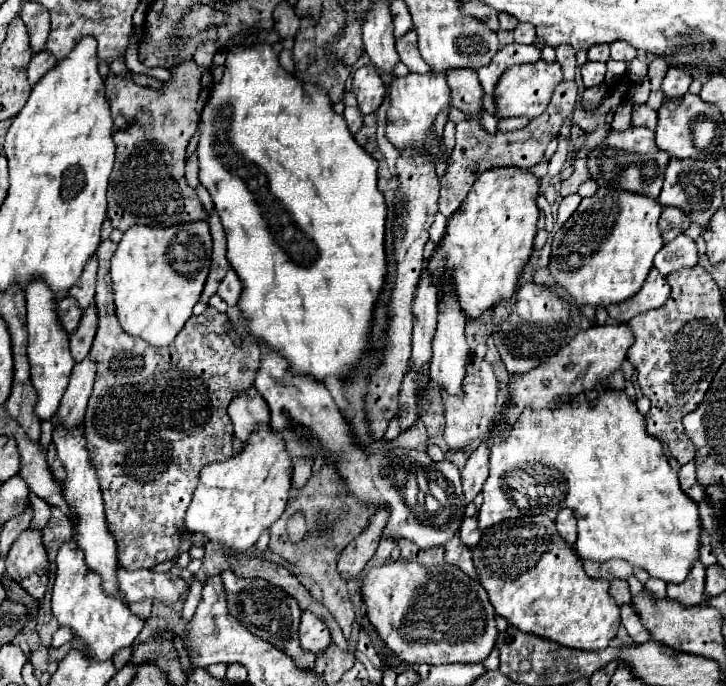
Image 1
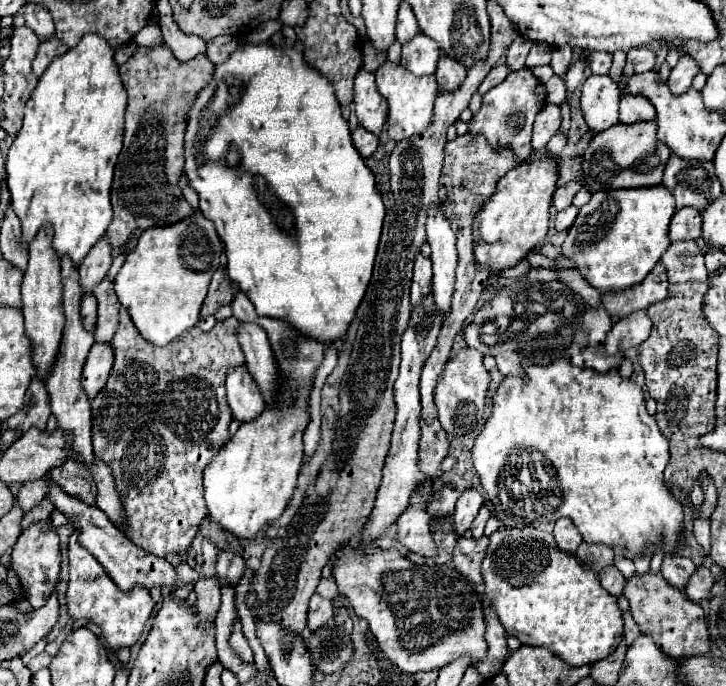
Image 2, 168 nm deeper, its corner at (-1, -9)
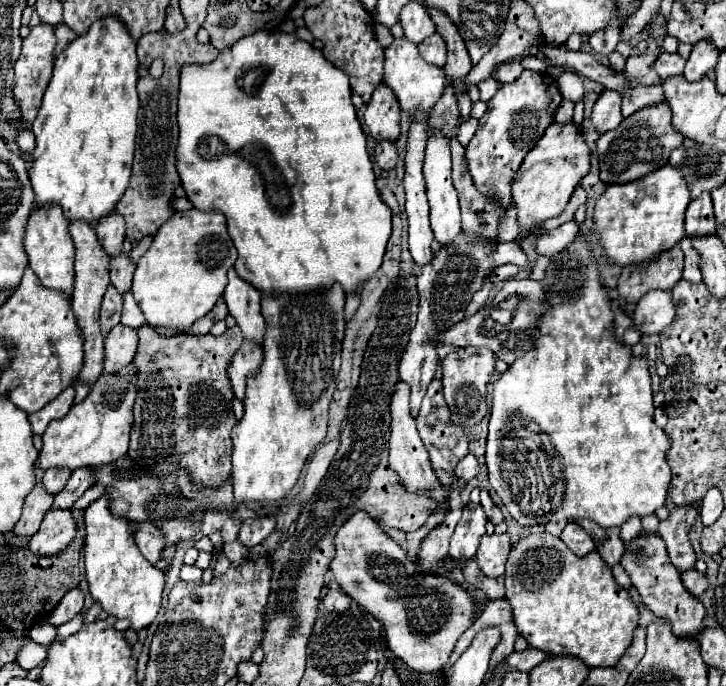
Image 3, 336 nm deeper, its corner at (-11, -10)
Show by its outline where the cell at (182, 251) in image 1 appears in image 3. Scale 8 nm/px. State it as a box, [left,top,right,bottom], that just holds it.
[133,209,237,329]

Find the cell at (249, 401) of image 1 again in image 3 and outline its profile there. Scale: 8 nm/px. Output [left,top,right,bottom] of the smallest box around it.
[227,341,263,399]

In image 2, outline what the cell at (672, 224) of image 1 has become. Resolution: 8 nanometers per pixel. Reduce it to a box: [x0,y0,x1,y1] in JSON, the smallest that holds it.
[669,210,701,240]

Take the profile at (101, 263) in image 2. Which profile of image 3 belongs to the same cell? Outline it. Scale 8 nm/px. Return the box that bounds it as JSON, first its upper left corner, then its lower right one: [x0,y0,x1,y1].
[95,211,125,257]

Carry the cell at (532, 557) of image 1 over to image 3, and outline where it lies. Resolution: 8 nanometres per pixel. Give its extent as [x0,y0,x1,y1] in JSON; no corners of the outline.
[505,533,639,667]

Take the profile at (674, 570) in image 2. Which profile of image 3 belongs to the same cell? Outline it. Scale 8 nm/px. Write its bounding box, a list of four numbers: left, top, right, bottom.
[657,507,699,569]

